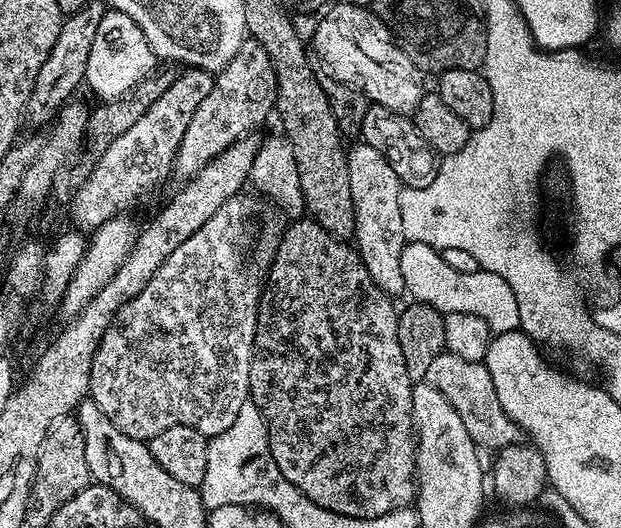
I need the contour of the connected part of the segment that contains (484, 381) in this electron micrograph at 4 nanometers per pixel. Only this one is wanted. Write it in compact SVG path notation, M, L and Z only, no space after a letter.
M442 351L427 369L425 380L451 406L455 406L455 414L463 418L463 426L467 426L467 434L482 449L493 448L500 450L512 444L522 443L523 433L514 420L507 418L503 406L499 406L499 394L495 394L495 382L491 382L491 374L487 374L485 365L482 362L467 362L449 351Z

